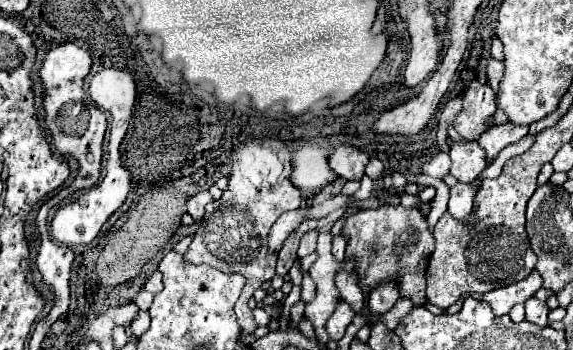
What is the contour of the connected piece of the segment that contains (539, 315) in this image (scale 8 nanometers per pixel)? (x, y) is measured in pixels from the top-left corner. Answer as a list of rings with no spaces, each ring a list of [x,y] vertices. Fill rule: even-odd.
[[[529,299],[525,303],[525,315],[527,315],[527,321],[529,323],[535,323],[539,327],[547,327],[549,321],[547,321],[547,313],[549,313],[549,307],[547,303],[539,301],[539,299]]]

